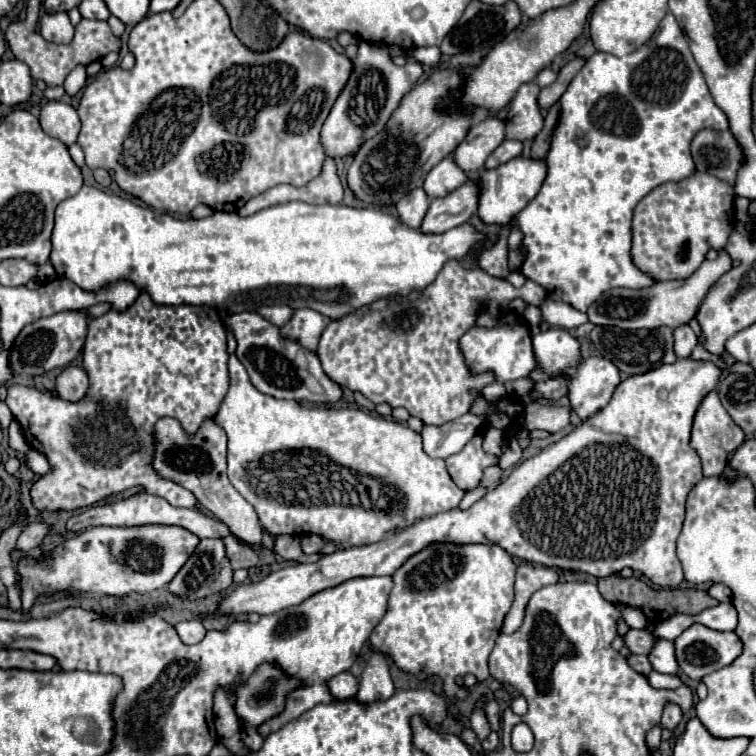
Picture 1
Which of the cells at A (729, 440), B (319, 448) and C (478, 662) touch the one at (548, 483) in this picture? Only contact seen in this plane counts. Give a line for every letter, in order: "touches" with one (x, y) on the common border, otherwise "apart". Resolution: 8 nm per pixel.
A: touches (691, 432)
B: touches (399, 530)
C: touches (456, 544)

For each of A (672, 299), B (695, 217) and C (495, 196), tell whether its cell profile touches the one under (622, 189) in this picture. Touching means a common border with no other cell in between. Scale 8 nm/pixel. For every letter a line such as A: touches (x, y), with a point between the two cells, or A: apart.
A: touches (620, 287)
B: touches (632, 221)
C: touches (533, 198)

